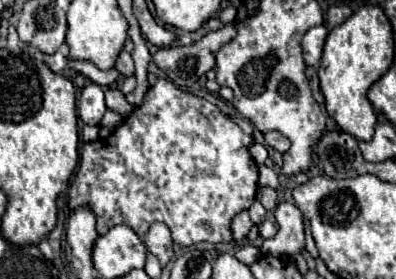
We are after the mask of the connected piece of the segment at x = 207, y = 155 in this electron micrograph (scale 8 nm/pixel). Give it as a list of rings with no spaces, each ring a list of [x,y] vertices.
[[[159,78],[155,82],[155,86],[149,88],[149,92],[145,94],[145,100],[143,104],[135,106],[135,110],[123,118],[123,122],[107,136],[107,138],[97,138],[95,142],[87,142],[83,146],[83,152],[81,152],[81,162],[79,162],[79,170],[71,182],[71,188],[69,188],[69,210],[77,210],[81,206],[89,206],[97,218],[97,234],[105,234],[109,228],[113,228],[115,224],[125,224],[129,228],[135,230],[137,236],[145,236],[149,226],[153,222],[165,222],[173,234],[173,242],[177,242],[179,246],[193,246],[197,242],[231,242],[233,240],[233,234],[231,234],[231,220],[235,214],[239,214],[241,210],[247,210],[253,200],[255,200],[255,194],[257,194],[257,164],[255,160],[251,158],[249,154],[249,146],[253,144],[253,138],[249,134],[245,134],[231,118],[227,118],[215,104],[207,102],[205,98],[199,98],[195,94],[189,94],[189,92],[183,92],[179,88],[175,88],[169,80],[165,78]]]

